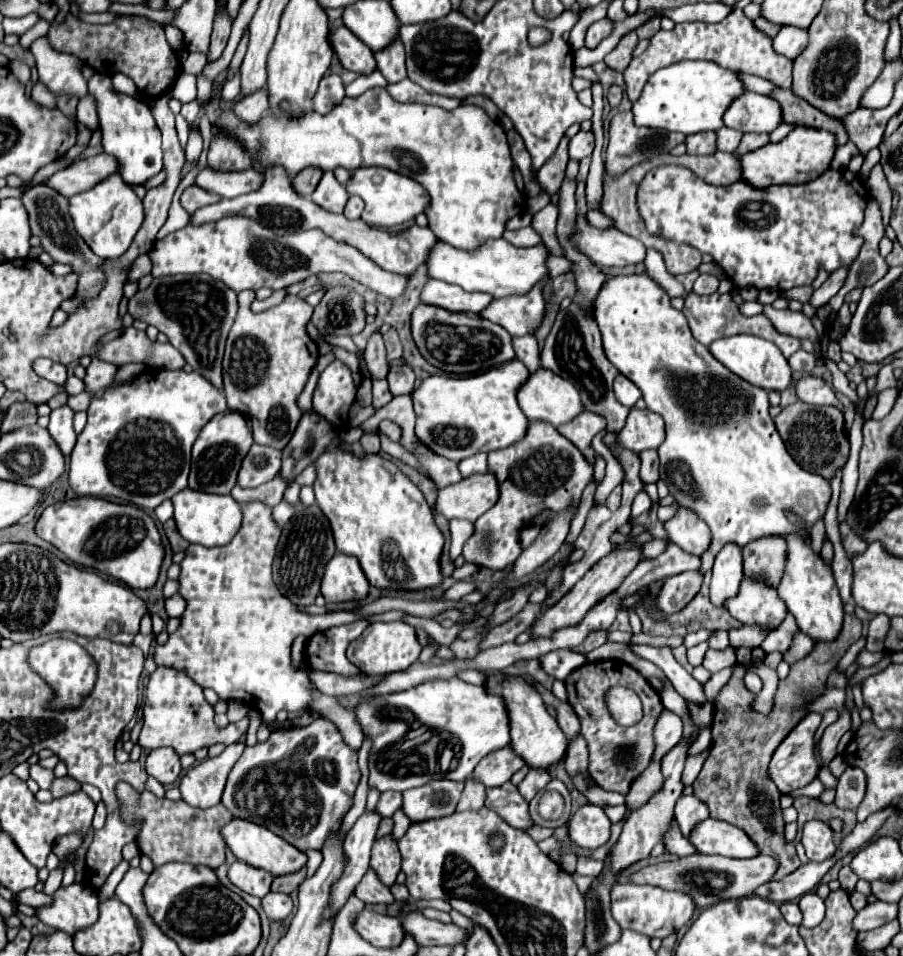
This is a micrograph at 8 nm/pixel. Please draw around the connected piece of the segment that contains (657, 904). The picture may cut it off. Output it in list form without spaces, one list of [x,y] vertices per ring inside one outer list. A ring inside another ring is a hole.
[[[614,884],[610,890],[610,910],[614,920],[622,928],[636,930],[646,936],[658,936],[666,938],[668,934],[680,930],[694,914],[694,902],[688,898],[688,894],[672,892],[672,890],[660,890],[652,886],[634,886],[634,884]]]

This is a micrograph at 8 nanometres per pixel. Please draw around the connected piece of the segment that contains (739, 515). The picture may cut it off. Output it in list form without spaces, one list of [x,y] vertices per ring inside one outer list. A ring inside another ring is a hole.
[[[644,274],[610,278],[594,300],[594,318],[602,332],[606,358],[620,370],[620,374],[630,378],[640,388],[648,410],[660,414],[666,422],[666,440],[658,448],[660,480],[666,482],[674,500],[688,506],[690,510],[696,510],[696,514],[704,518],[712,532],[712,542],[700,556],[700,574],[706,574],[712,568],[716,554],[728,542],[746,546],[746,542],[768,534],[784,536],[792,532],[792,524],[786,520],[784,508],[798,512],[806,520],[808,528],[820,516],[824,516],[832,494],[830,482],[816,474],[804,472],[788,454],[774,420],[768,414],[770,404],[766,390],[758,390],[756,386],[734,376],[710,354],[706,346],[696,342],[684,314],[672,308],[670,296],[664,292],[664,288]],[[722,382],[730,384],[726,390],[726,404],[720,408],[716,418],[710,418],[706,414],[706,386],[720,386]]]

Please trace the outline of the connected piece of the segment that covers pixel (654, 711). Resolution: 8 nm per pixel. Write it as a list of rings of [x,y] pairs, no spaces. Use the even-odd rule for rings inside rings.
[[[604,660],[604,662],[592,662],[592,664],[584,664],[580,668],[576,668],[566,680],[566,696],[568,696],[568,704],[572,706],[572,710],[576,712],[578,720],[580,720],[580,728],[582,728],[582,736],[588,742],[588,750],[590,750],[590,774],[592,778],[598,782],[600,788],[604,790],[616,790],[626,794],[630,784],[636,780],[636,776],[648,766],[650,756],[654,752],[654,742],[652,742],[652,728],[656,724],[656,718],[660,716],[660,712],[664,710],[658,692],[648,684],[648,680],[634,670],[632,666],[628,666],[622,660]],[[612,686],[624,686],[634,690],[644,706],[644,716],[638,724],[634,726],[620,726],[608,706],[606,706],[606,692]]]

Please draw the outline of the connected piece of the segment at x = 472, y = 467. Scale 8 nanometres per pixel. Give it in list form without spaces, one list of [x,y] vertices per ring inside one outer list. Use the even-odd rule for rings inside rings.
[[[476,454],[476,456],[464,458],[458,466],[460,466],[460,472],[464,478],[468,478],[472,474],[484,474],[486,472],[486,454]]]

